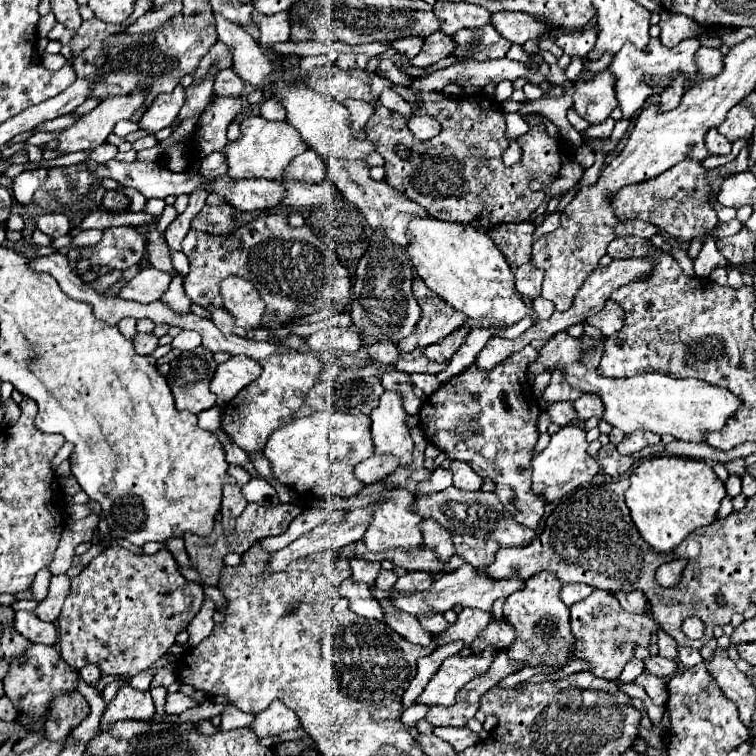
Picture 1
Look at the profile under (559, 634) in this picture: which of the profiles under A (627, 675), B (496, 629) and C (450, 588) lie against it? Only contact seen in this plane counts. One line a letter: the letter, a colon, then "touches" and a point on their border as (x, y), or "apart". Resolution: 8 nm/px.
A: apart
B: touches (514, 631)
C: touches (517, 590)

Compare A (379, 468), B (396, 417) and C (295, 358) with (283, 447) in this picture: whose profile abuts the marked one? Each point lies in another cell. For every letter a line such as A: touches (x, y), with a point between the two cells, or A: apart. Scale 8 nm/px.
A: touches (355, 468)
B: touches (371, 434)
C: touches (274, 431)

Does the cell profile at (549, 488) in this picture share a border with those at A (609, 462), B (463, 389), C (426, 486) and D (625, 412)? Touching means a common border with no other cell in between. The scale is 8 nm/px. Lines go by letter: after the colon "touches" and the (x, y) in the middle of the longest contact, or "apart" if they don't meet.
A: touches (598, 464)
B: touches (531, 483)
C: apart
D: apart

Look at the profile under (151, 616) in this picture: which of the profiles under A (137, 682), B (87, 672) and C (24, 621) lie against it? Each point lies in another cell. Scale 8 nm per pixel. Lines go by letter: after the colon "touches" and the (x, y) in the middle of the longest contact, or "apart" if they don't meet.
A: touches (139, 672)
B: touches (94, 664)
C: touches (57, 631)

